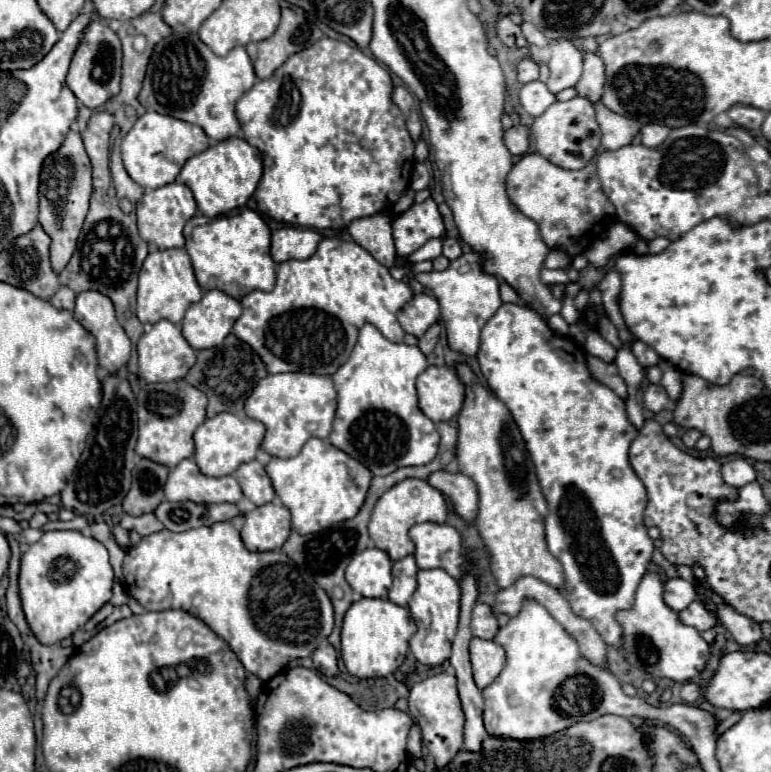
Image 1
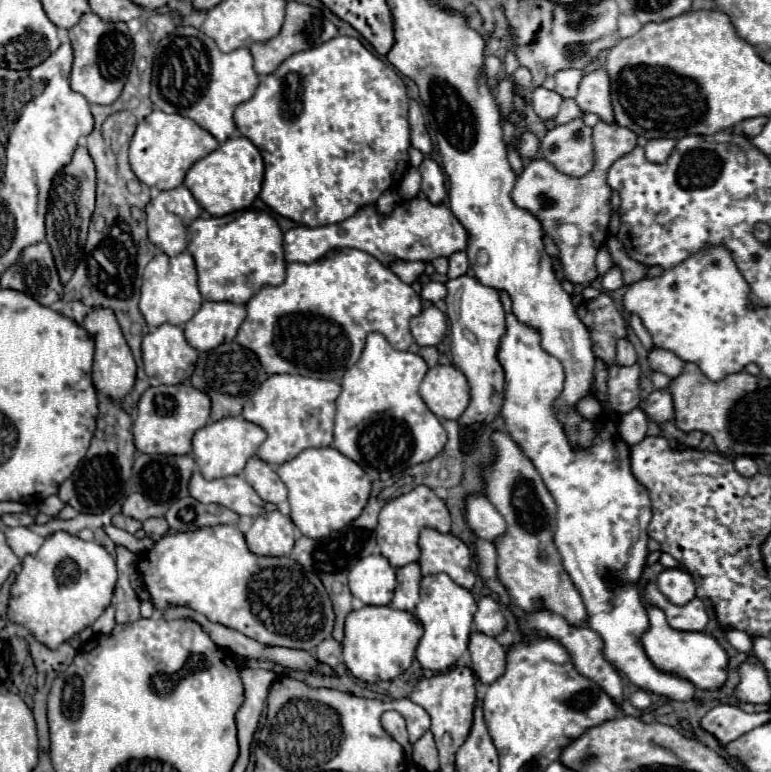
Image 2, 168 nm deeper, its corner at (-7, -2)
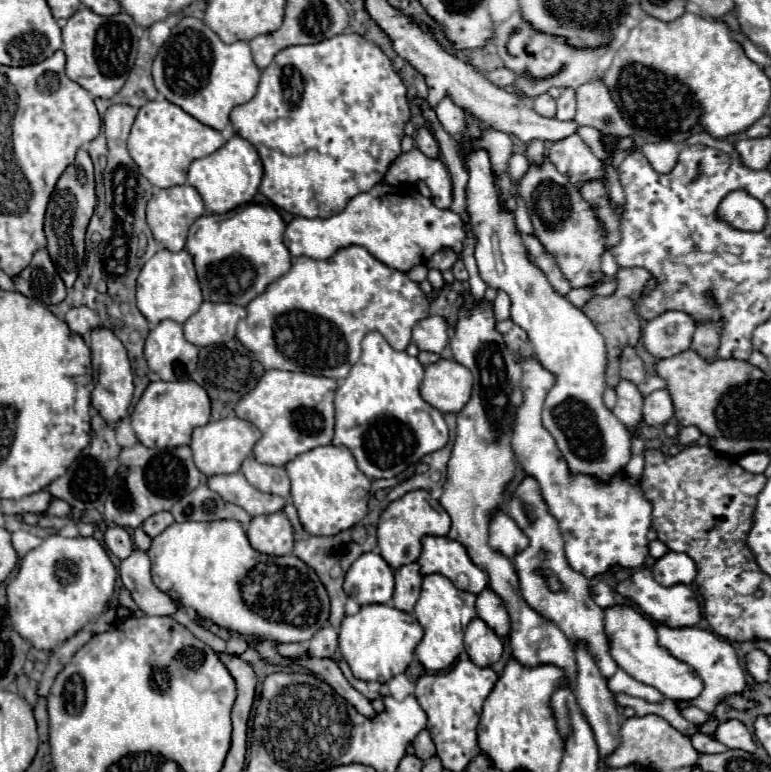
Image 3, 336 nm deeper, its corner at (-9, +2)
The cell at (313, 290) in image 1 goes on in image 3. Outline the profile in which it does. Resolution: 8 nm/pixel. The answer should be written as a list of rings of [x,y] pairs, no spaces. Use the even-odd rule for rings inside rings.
[[[346,246],[328,260],[312,260],[306,256],[294,258],[290,272],[268,284],[246,310],[248,316],[238,322],[236,338],[258,356],[258,362],[266,370],[278,368],[340,380],[346,378],[350,368],[358,362],[362,338],[372,330],[378,330],[392,348],[404,350],[410,344],[414,324],[428,316],[428,300],[420,286],[404,272],[388,268],[362,246]]]

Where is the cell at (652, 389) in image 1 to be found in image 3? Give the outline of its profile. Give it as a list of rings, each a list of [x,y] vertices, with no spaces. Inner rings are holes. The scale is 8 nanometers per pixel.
[[[656,390],[644,398],[642,418],[650,426],[664,426],[674,416],[674,406],[668,390]]]

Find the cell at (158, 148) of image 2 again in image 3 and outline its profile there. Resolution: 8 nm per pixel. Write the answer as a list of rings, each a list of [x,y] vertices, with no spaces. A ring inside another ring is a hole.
[[[152,100],[146,102],[136,116],[132,132],[128,136],[128,152],[132,160],[138,164],[138,170],[146,180],[158,188],[170,188],[174,184],[184,184],[188,166],[192,160],[204,158],[218,150],[226,140],[222,134],[190,114],[186,114],[180,106],[168,100]]]

